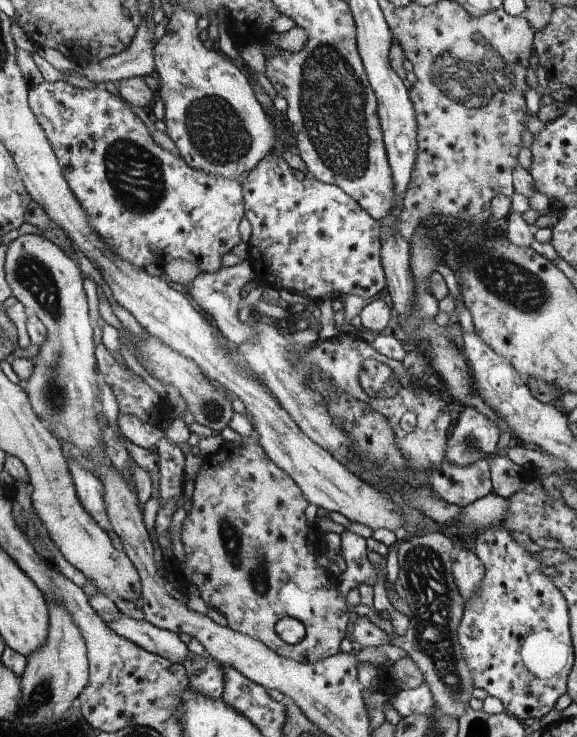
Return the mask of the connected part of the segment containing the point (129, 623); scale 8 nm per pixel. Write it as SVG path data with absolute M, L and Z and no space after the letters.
M122 614L118 620L107 624L140 648L156 653L173 663L183 663L189 658L186 643L180 640L177 634L158 628L146 619L138 621Z

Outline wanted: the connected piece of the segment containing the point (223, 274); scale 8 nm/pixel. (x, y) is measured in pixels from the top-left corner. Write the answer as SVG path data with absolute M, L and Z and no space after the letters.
M244 260L231 267L222 267L215 273L201 272L198 277L186 285L188 295L192 298L192 301L214 321L214 325L219 329L220 334L228 342L237 346L254 342L257 336L256 330L254 330L254 321L244 323L239 321L238 318L238 304L240 304L242 297L245 296L245 286L248 286L253 278L251 264L248 260Z

